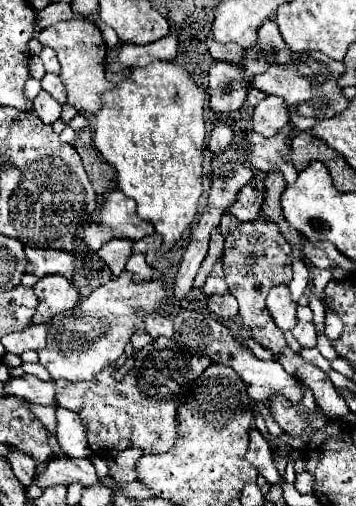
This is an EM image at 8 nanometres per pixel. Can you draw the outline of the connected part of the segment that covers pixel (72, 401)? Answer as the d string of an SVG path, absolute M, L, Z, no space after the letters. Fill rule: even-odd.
M157 337L137 353L135 365L121 381L115 381L111 377L111 373L117 371L117 365L107 365L91 381L59 379L55 383L55 399L61 407L75 411L83 419L93 455L105 461L131 447L139 447L145 453L165 453L175 445L175 439L179 435L179 403L187 399L187 391L191 391L195 379L199 379L199 375L211 363L213 361L207 355L193 355L189 351L183 351L175 343L175 339Z

